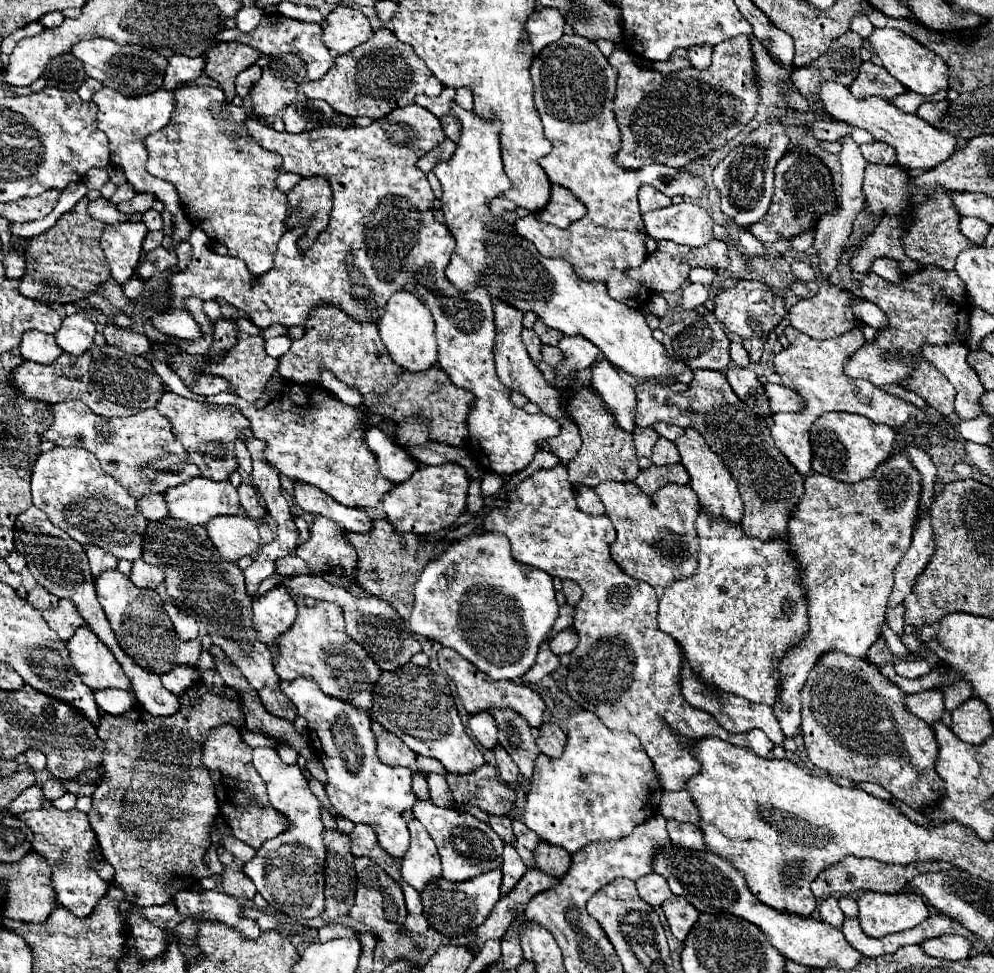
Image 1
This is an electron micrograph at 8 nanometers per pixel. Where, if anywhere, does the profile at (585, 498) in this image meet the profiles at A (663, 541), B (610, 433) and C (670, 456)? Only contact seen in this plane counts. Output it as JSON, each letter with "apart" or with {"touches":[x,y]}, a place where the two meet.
{"A":{"touches":[601,500]},"B":{"touches":[585,485]},"C":"apart"}

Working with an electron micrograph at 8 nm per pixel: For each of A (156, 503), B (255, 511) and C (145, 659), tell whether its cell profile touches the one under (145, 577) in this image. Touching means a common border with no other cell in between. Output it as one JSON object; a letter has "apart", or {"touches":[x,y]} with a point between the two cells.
{"A":"apart","B":"apart","C":{"touches":[138,586]}}

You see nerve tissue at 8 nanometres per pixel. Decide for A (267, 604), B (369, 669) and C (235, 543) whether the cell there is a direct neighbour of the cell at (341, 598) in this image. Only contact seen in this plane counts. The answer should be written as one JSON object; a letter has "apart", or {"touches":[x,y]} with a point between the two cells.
{"A":{"touches":[287,591]},"B":{"touches":[348,634]},"C":"apart"}

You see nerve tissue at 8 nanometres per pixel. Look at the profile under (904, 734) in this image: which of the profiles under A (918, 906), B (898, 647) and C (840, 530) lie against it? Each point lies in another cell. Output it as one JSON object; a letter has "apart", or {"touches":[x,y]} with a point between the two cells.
{"A":"apart","B":"apart","C":{"touches":[809,673]}}

